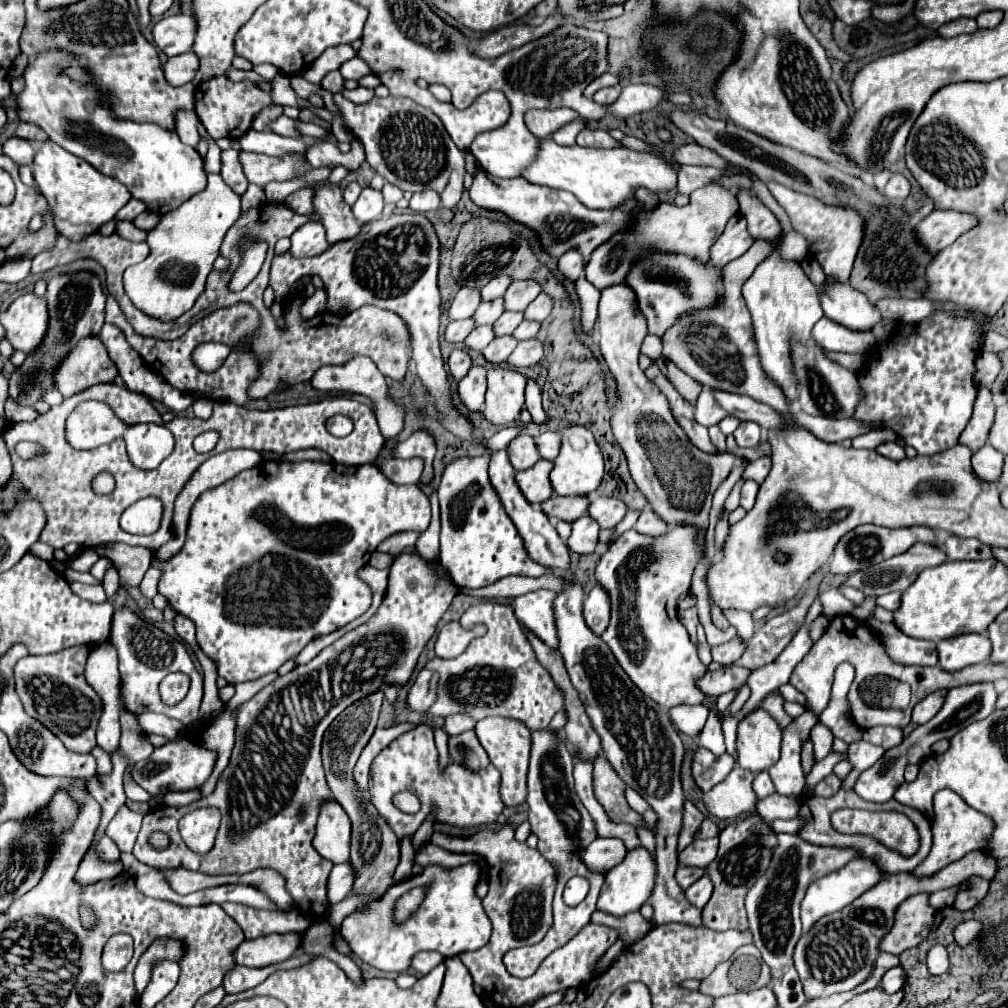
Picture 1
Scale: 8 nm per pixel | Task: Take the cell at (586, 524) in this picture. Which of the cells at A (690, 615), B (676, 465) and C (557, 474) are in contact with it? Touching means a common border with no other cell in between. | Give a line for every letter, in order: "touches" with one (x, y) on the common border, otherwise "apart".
A: apart
B: apart
C: apart

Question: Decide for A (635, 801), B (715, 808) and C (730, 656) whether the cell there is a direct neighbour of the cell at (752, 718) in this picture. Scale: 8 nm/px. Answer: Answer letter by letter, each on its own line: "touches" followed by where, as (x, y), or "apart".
A: apart
B: touches (745, 768)
C: apart

